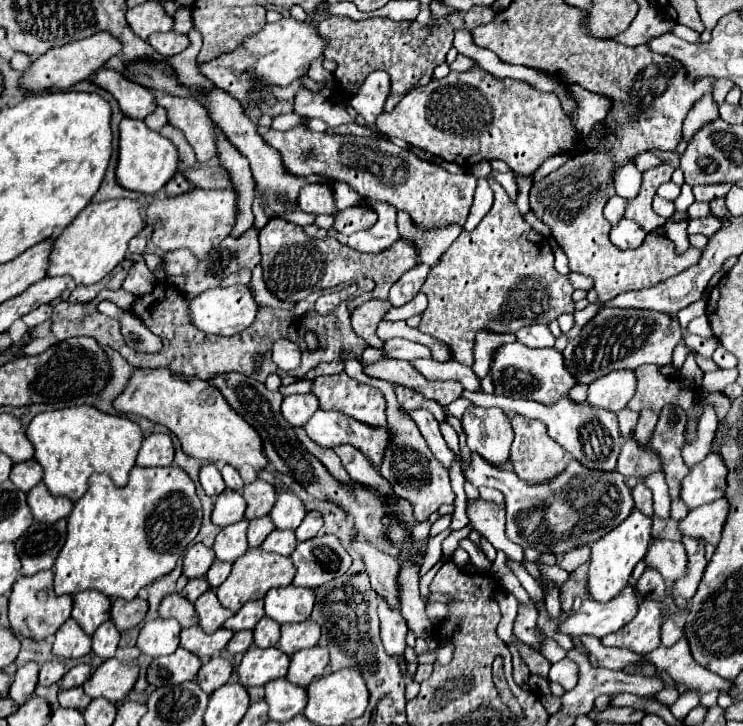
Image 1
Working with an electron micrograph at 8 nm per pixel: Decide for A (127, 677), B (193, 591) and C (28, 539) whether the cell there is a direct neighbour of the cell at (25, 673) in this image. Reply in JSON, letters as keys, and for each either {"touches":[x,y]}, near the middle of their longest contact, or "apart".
{"A":"apart","B":"apart","C":"apart"}

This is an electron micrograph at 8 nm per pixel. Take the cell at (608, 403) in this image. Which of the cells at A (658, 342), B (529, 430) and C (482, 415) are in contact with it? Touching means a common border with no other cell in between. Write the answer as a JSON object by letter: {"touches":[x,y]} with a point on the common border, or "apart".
{"A":{"touches":[612,372]},"B":"apart","C":"apart"}

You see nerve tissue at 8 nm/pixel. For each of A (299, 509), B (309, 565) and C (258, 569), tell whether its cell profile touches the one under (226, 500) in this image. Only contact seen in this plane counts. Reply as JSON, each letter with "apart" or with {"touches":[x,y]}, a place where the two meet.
{"A":"apart","B":"apart","C":"apart"}

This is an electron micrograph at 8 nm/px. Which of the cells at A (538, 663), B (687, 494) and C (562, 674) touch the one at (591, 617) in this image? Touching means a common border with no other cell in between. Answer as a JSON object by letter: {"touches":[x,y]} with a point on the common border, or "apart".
{"A":"apart","B":"apart","C":"apart"}

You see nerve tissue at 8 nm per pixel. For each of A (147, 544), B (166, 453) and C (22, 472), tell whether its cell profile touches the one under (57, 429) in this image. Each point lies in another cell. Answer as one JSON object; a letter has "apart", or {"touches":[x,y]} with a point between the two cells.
{"A":{"touches":[109,477]},"B":{"touches":[139,450]},"C":{"touches":[41,467]}}

